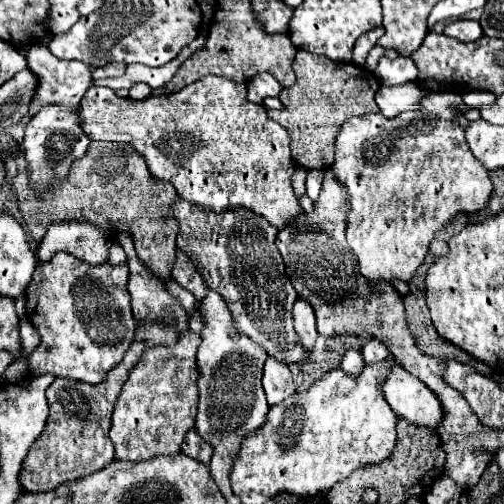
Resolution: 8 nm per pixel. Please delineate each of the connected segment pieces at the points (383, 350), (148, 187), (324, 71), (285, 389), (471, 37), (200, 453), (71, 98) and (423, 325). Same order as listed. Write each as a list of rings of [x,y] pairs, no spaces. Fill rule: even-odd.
[[[369,339],[369,341],[363,345],[363,351],[361,351],[361,353],[363,353],[363,359],[365,359],[367,365],[377,363],[377,361],[383,361],[383,359],[389,355],[387,345],[381,343],[379,339]]]
[[[93,141],[85,157],[77,159],[69,169],[69,175],[51,187],[49,191],[33,191],[29,187],[29,173],[21,171],[11,181],[13,195],[19,203],[19,211],[25,219],[27,231],[39,243],[51,223],[61,221],[91,221],[101,231],[115,237],[119,231],[129,231],[135,241],[139,259],[163,281],[171,277],[175,265],[175,239],[179,233],[177,219],[173,215],[173,201],[179,197],[171,183],[155,179],[143,161],[143,157],[123,143]]]
[[[299,49],[293,63],[297,81],[291,87],[285,87],[279,95],[283,109],[267,111],[273,121],[283,125],[291,135],[291,153],[299,167],[305,169],[329,169],[335,155],[335,137],[341,125],[359,115],[377,113],[375,91],[379,83],[365,67],[351,63],[335,63],[327,57],[313,55]]]
[[[269,357],[265,361],[265,371],[263,371],[263,389],[265,389],[269,405],[277,405],[283,399],[287,399],[289,395],[293,395],[295,385],[293,385],[289,367],[285,363]]]
[[[449,21],[443,29],[443,33],[447,37],[455,37],[459,41],[477,41],[479,37],[483,37],[483,29],[479,25],[479,21]]]
[[[189,429],[189,431],[187,431],[185,441],[183,441],[183,445],[181,445],[181,451],[183,451],[185,455],[189,455],[191,459],[201,461],[201,463],[205,463],[205,465],[211,461],[211,455],[213,455],[213,447],[211,447],[205,439],[201,439],[195,429]]]
[[[33,45],[27,55],[27,67],[29,71],[33,71],[33,75],[37,75],[37,95],[33,95],[33,103],[29,103],[29,115],[35,115],[43,105],[47,103],[59,103],[59,105],[69,105],[69,107],[77,107],[81,97],[85,95],[85,91],[93,85],[93,69],[85,67],[85,63],[77,63],[77,61],[65,61],[65,59],[57,59],[45,45]]]
[[[425,293],[423,297],[413,297],[407,295],[405,299],[405,309],[407,309],[407,321],[409,321],[409,329],[413,333],[413,337],[417,339],[417,347],[431,355],[431,357],[437,357],[441,361],[447,361],[447,359],[454,358],[461,362],[470,362],[470,356],[460,350],[458,347],[441,339],[431,323],[431,317],[429,317],[429,309],[425,305]]]

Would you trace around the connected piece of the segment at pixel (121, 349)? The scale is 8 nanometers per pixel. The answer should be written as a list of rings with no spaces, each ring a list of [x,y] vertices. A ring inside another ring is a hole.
[[[57,253],[49,263],[39,263],[33,279],[27,287],[27,317],[37,327],[41,335],[41,345],[27,359],[29,371],[33,375],[53,375],[65,379],[77,379],[91,385],[97,385],[105,375],[123,359],[125,351],[133,343],[135,319],[131,315],[131,297],[127,291],[129,267],[127,265],[89,265],[81,263],[69,253]]]

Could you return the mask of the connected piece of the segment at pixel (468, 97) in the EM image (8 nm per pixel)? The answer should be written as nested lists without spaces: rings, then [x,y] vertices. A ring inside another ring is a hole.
[[[470,91],[462,94],[462,99],[466,105],[477,107],[484,104],[491,105],[496,96],[488,91]]]

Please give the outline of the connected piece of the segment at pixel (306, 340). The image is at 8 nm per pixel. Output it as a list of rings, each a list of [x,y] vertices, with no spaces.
[[[297,299],[293,305],[293,321],[295,321],[295,331],[301,337],[301,343],[311,349],[315,339],[317,339],[317,329],[315,329],[315,313],[309,301]]]

